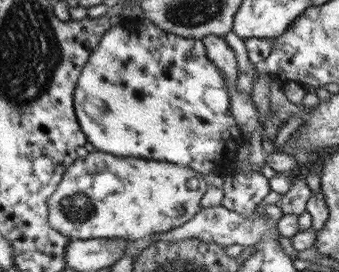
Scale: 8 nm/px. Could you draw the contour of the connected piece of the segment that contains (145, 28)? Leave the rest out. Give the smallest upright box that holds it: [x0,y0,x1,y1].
[71,18,246,177]

